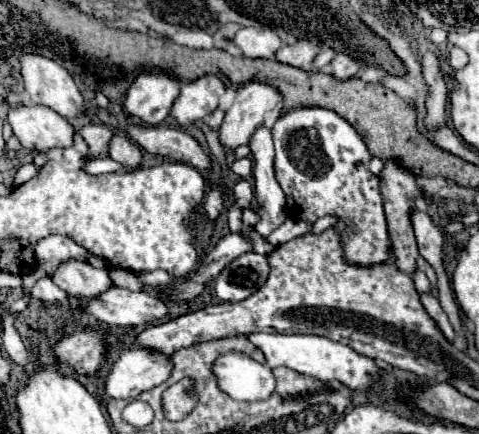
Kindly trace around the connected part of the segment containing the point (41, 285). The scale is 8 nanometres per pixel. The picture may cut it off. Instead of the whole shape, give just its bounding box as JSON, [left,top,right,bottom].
[31,276,67,303]

